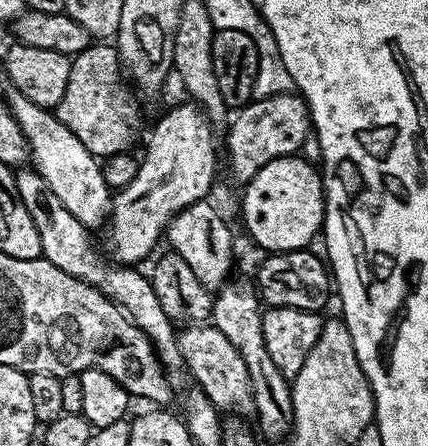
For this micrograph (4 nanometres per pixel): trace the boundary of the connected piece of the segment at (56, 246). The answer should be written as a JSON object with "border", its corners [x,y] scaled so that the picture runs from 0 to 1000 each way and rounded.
{"border":[[[79,377],[49,379],[37,390],[37,410],[42,439],[51,439],[51,457],[61,457],[61,475],[70,475],[79,511],[89,511],[89,538],[98,538],[93,567],[105,583],[133,594],[147,610],[159,610],[164,619],[206,632],[287,688],[318,729],[355,760],[364,794],[381,818],[395,832],[411,827],[418,832],[430,809],[411,769],[414,742],[407,738],[402,715],[388,709],[379,682],[369,682],[369,664],[360,655],[348,617],[325,614],[318,608],[325,603],[301,601],[290,592],[264,592],[250,576],[243,581],[215,554],[215,543],[206,536],[208,518],[189,498],[173,493],[173,484],[164,484],[164,473],[147,462],[145,448],[126,439],[117,413],[107,413],[107,404]]]}

